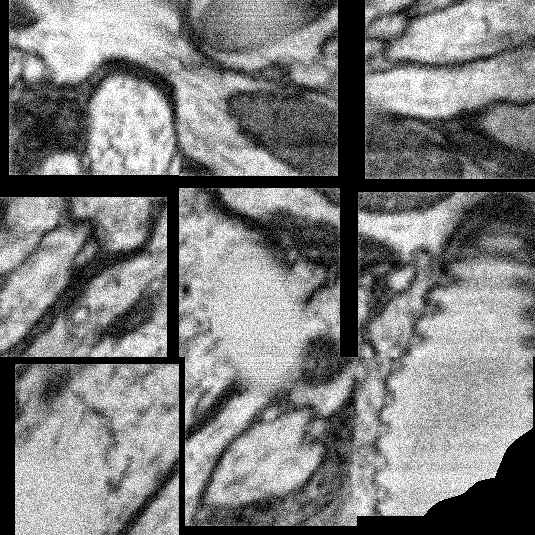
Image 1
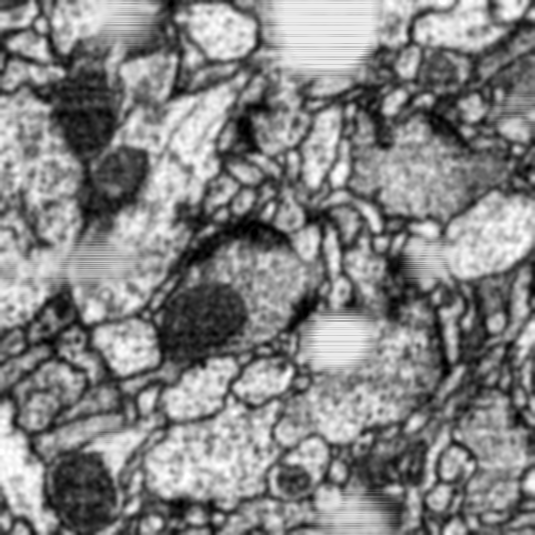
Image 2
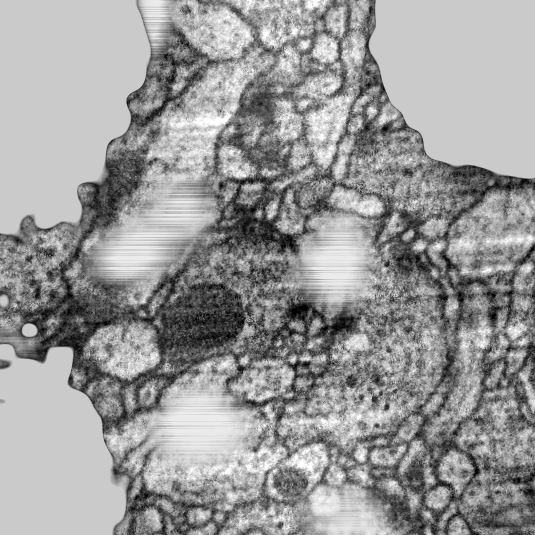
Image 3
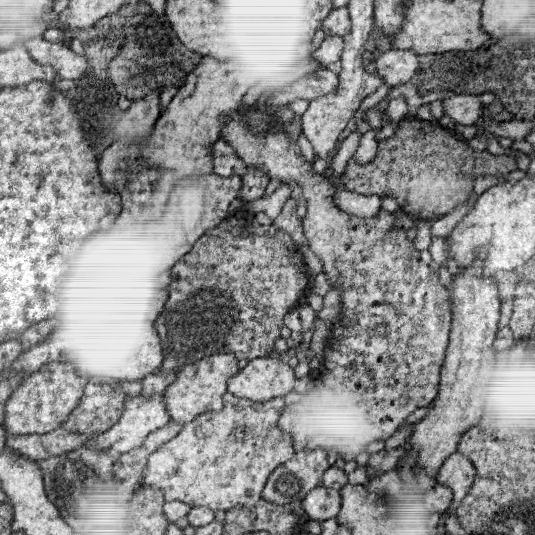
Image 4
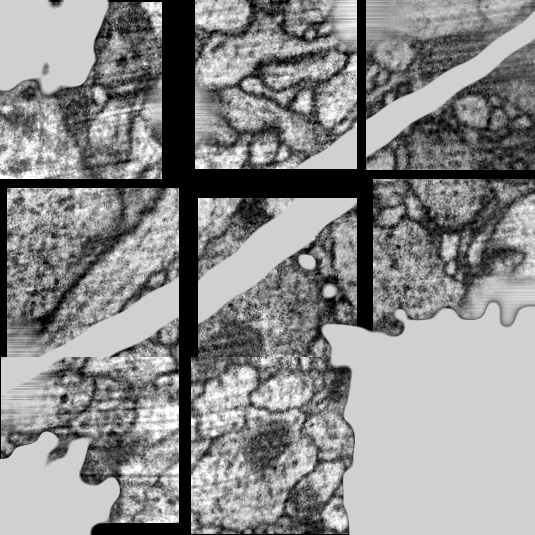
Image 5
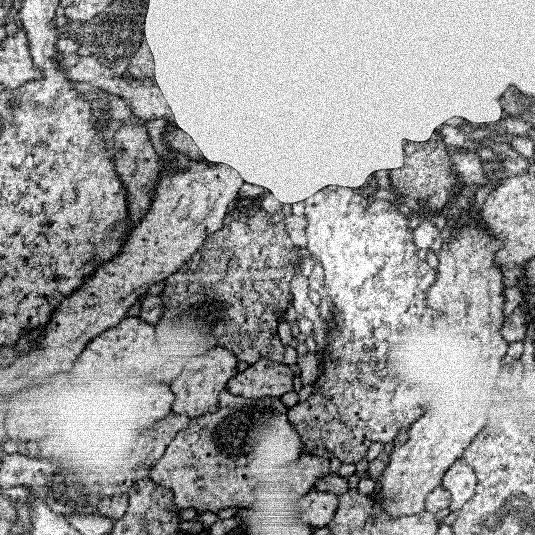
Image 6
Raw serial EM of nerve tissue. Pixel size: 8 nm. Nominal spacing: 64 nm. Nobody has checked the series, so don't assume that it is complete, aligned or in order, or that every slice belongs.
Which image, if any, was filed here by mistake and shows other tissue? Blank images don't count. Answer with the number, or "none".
1

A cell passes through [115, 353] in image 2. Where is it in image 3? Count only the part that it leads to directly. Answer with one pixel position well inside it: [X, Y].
[128, 348]

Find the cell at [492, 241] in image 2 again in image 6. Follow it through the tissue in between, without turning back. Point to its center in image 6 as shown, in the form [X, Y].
[525, 211]

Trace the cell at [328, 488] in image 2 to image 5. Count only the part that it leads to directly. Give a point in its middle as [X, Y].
[338, 515]

